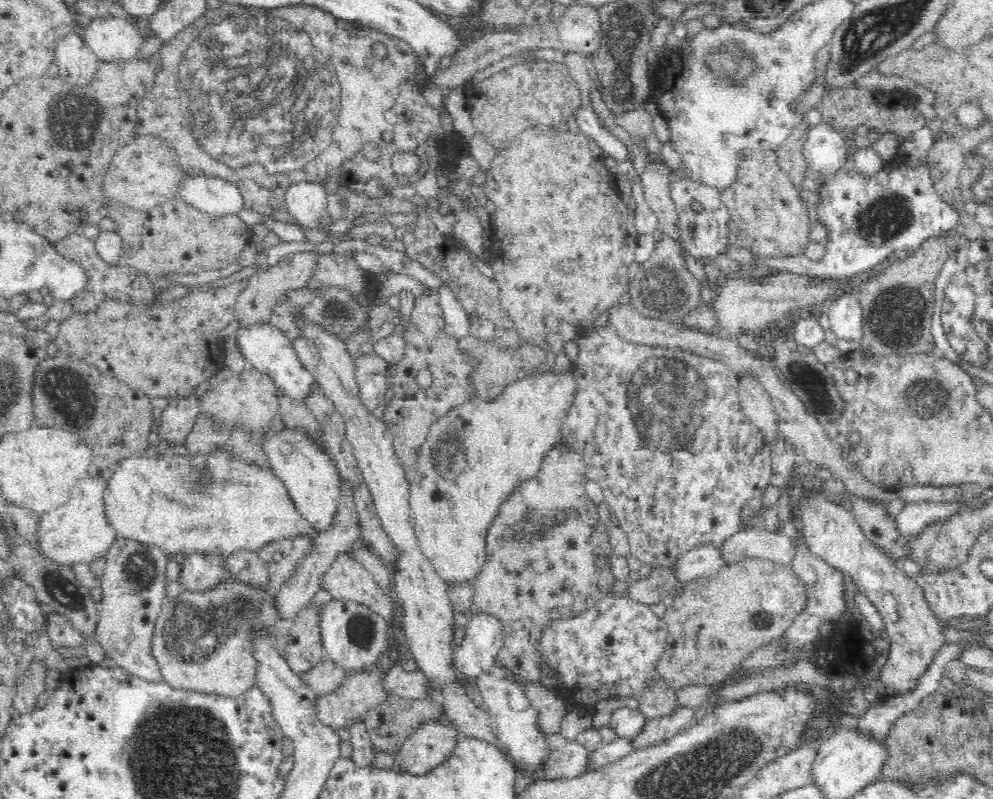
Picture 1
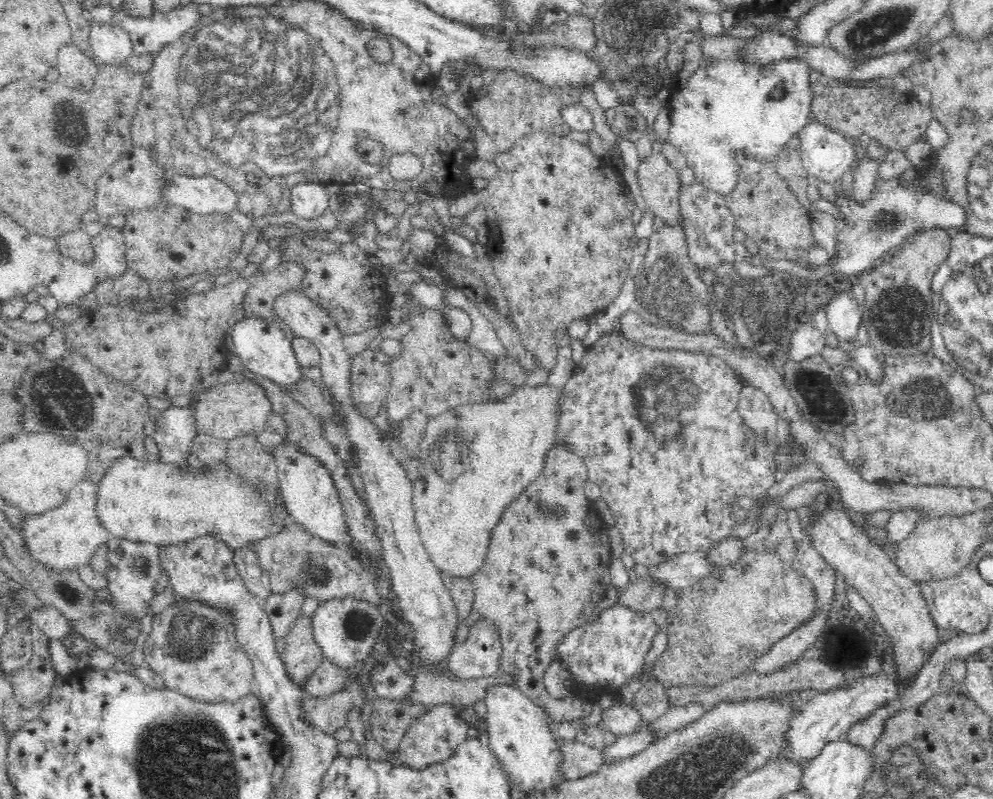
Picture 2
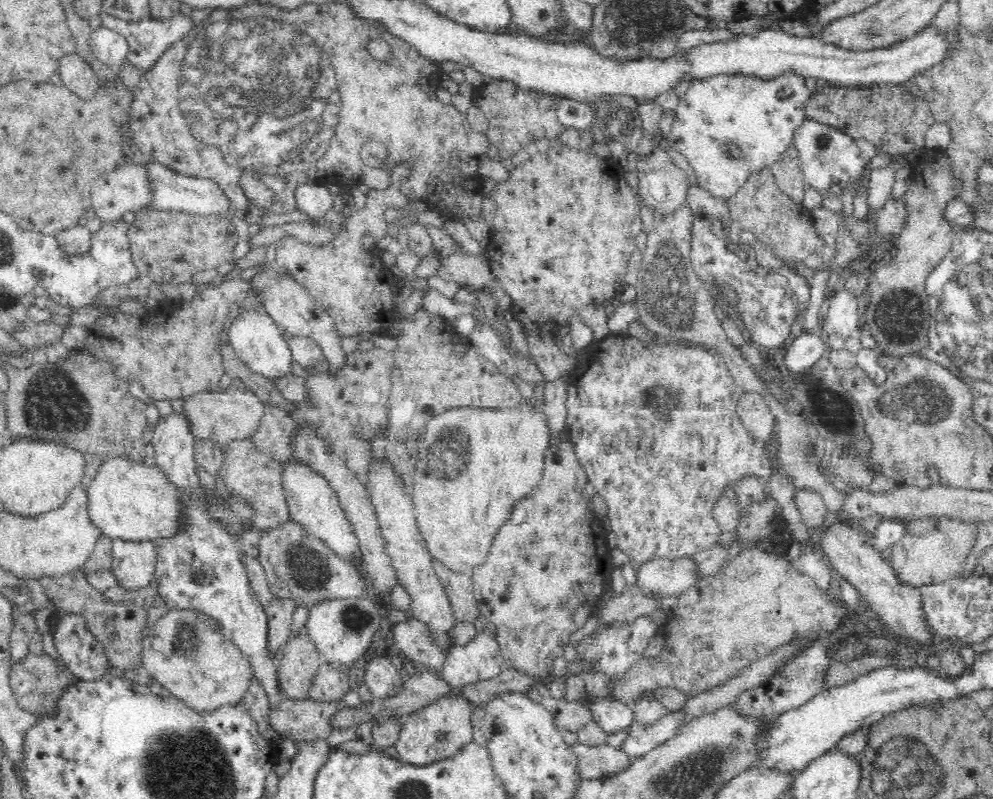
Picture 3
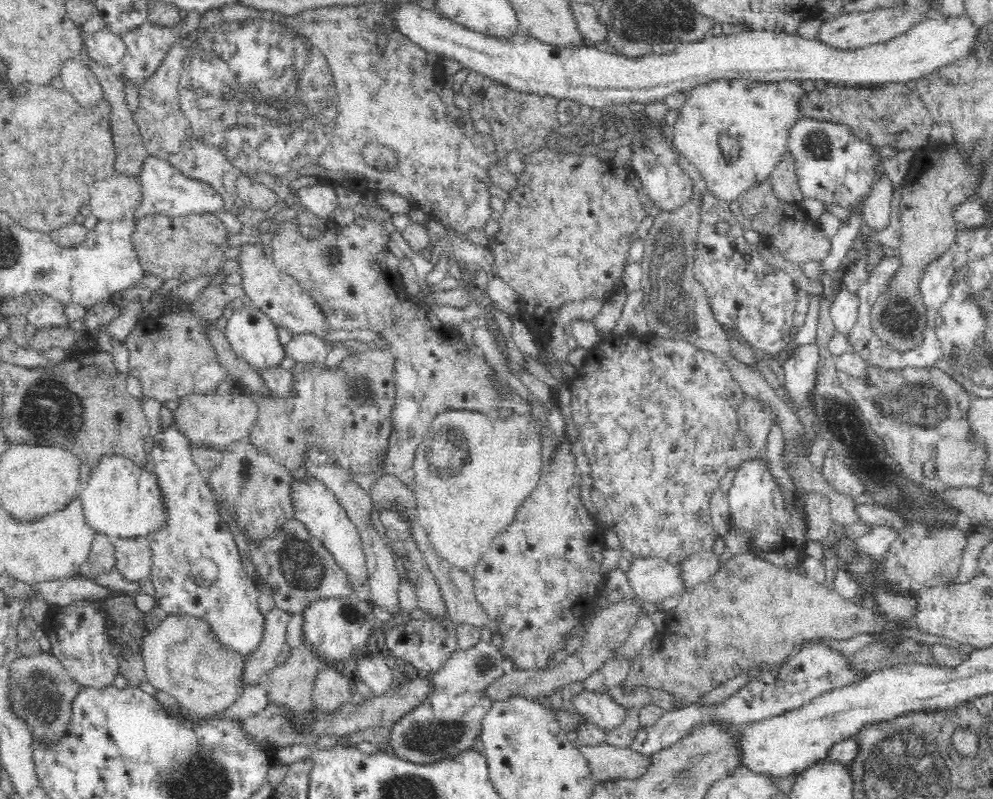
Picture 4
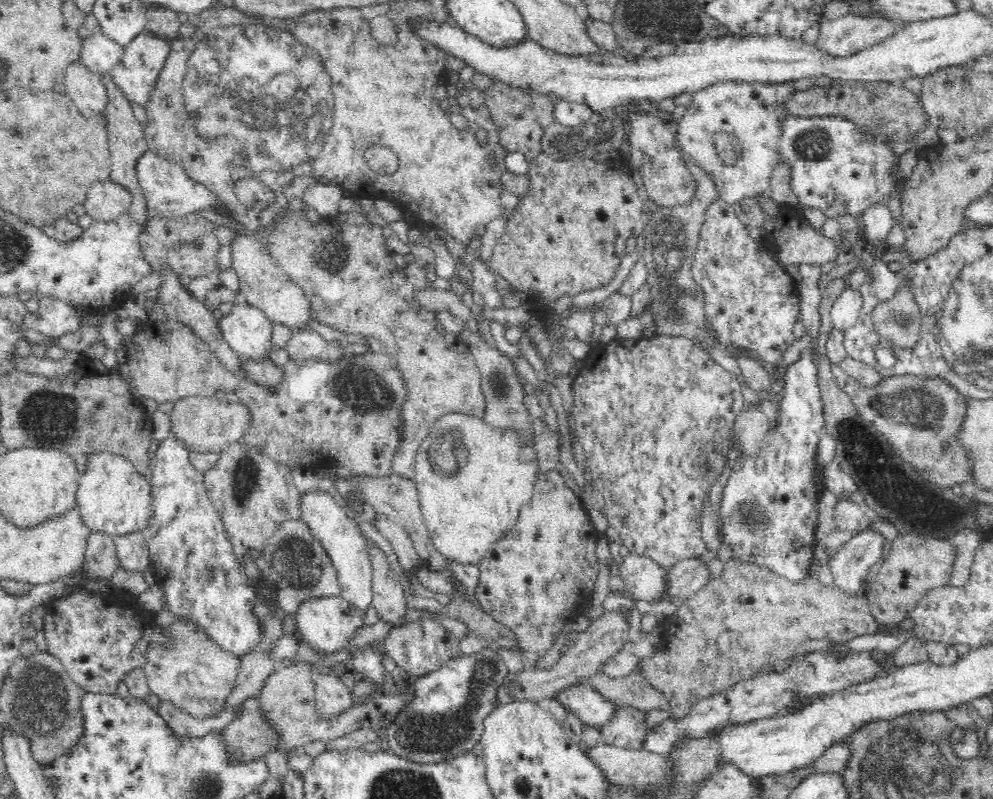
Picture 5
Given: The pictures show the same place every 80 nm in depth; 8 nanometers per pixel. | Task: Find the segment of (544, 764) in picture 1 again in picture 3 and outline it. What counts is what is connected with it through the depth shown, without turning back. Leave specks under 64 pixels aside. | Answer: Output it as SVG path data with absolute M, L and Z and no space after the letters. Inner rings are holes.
M578 742L568 749L575 756L576 774L580 779L600 778L623 769L630 760L621 749L614 749L608 744L591 747Z

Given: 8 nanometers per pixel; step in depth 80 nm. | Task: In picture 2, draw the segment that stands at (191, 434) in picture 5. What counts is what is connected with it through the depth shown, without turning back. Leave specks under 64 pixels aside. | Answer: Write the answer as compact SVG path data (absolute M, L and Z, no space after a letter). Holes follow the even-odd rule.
M245 377L242 382L240 380L236 382L233 379L226 384L219 383L215 387L200 392L194 396L192 403L197 420L197 432L226 441L237 435L261 433L273 411L272 401L268 399L266 390L254 380L248 380Z

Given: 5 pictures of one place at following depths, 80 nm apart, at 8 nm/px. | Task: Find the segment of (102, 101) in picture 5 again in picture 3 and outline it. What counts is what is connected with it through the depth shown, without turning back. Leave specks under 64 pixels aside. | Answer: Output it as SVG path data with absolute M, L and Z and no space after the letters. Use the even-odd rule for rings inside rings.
M75 50L64 53L58 58L57 73L64 85L81 98L94 97L97 93L100 79L96 71L91 64L84 62Z

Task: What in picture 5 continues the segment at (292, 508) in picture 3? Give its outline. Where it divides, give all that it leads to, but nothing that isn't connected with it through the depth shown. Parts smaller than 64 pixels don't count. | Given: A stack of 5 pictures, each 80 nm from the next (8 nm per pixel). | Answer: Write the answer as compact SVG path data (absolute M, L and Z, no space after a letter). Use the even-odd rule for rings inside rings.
M316 488L312 492L304 492L304 494L299 495L298 501L299 520L304 521L313 536L322 543L339 575L340 585L343 587L341 597L354 606L363 608L365 611L368 610L372 607L373 602L373 569L365 545L365 538L358 529L357 523L350 520L350 516L338 504L330 490L324 492L324 490Z

